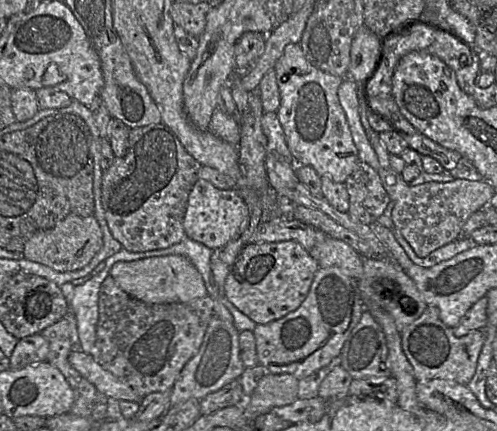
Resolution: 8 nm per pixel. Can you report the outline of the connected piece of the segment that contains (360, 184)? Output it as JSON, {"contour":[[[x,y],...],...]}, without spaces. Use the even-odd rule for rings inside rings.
{"contour":[[[361,160],[344,185],[349,194],[348,213],[364,225],[376,222],[391,203],[378,172]]]}

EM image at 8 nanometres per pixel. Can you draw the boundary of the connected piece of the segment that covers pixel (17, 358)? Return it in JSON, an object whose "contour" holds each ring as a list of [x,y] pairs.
{"contour":[[[41,334],[27,336],[18,341],[10,359],[11,370],[20,370],[47,360],[49,343]]]}

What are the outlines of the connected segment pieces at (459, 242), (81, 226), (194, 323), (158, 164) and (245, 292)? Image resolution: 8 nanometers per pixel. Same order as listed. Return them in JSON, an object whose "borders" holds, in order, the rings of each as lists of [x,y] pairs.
{"borders":[[[[393,228],[392,231],[395,235],[395,238],[403,247],[409,258],[415,264],[424,268],[431,268],[432,266],[442,261],[448,260],[454,257],[455,255],[465,250],[468,250],[473,245],[477,244],[474,241],[472,241],[469,237],[460,237],[451,243],[434,250],[426,257],[419,257],[399,230]]],[[[70,215],[53,228],[35,233],[25,244],[22,256],[58,272],[75,271],[86,266],[103,247],[103,232],[94,216]]],[[[109,276],[101,284],[98,307],[96,342],[91,356],[105,370],[128,384],[144,398],[152,393],[172,390],[183,367],[198,353],[201,347],[213,317],[214,300],[212,297],[206,296],[188,303],[149,304],[128,295]]],[[[165,124],[130,130],[127,154],[113,161],[102,181],[105,218],[123,249],[136,253],[161,250],[186,237],[183,220],[201,167]]],[[[295,241],[246,244],[226,277],[224,296],[256,324],[267,324],[302,304],[319,268],[310,253]]]]}

